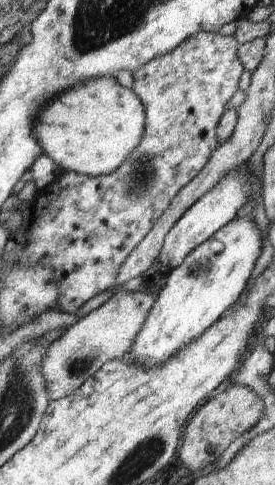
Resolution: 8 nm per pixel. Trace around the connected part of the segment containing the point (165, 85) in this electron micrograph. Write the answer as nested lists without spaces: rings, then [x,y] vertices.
[[[200,32],[184,40],[170,53],[139,67],[132,74],[131,90],[146,108],[146,126],[139,144],[124,158],[124,163],[115,172],[96,177],[65,171],[37,192],[37,201],[30,206],[27,222],[31,237],[18,258],[18,264],[23,267],[41,265],[54,271],[54,282],[58,287],[55,311],[75,313],[93,296],[113,287],[125,259],[149,234],[179,190],[207,164],[219,146],[216,141],[219,119],[226,109],[225,104],[237,92],[244,70],[237,56],[238,47],[234,36]]]

